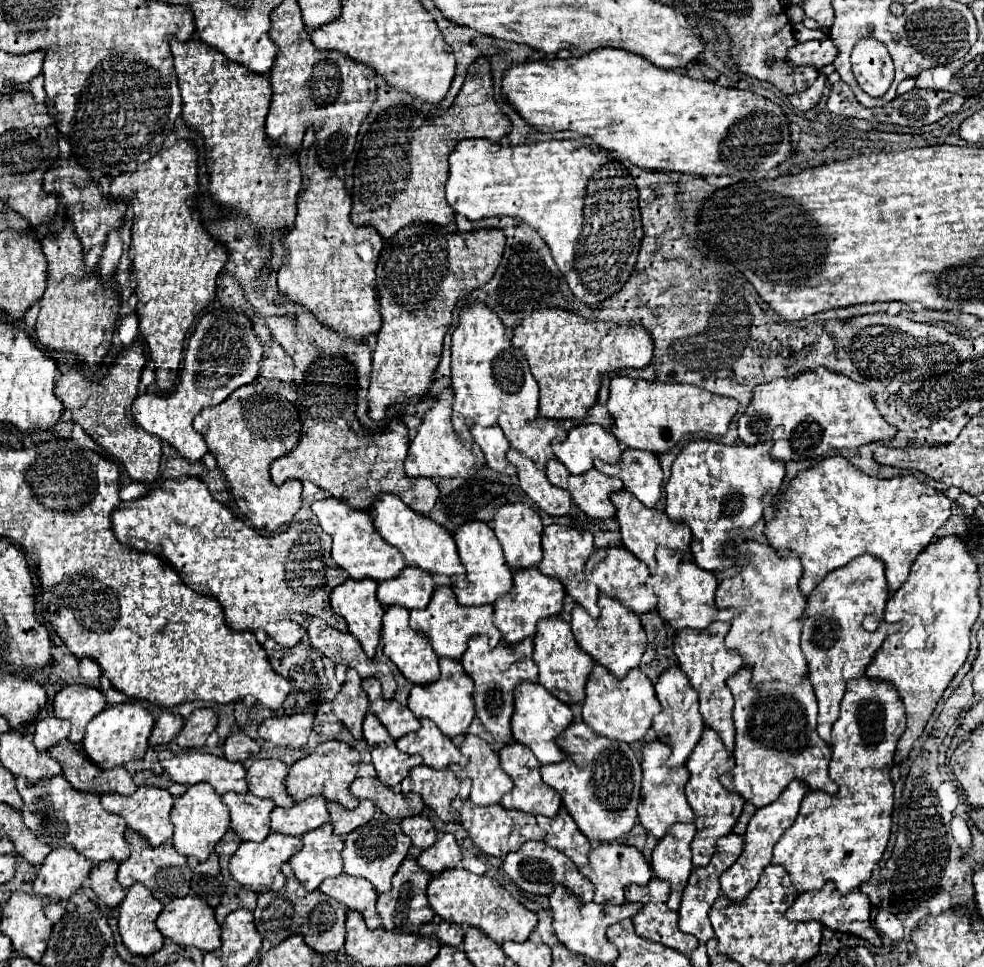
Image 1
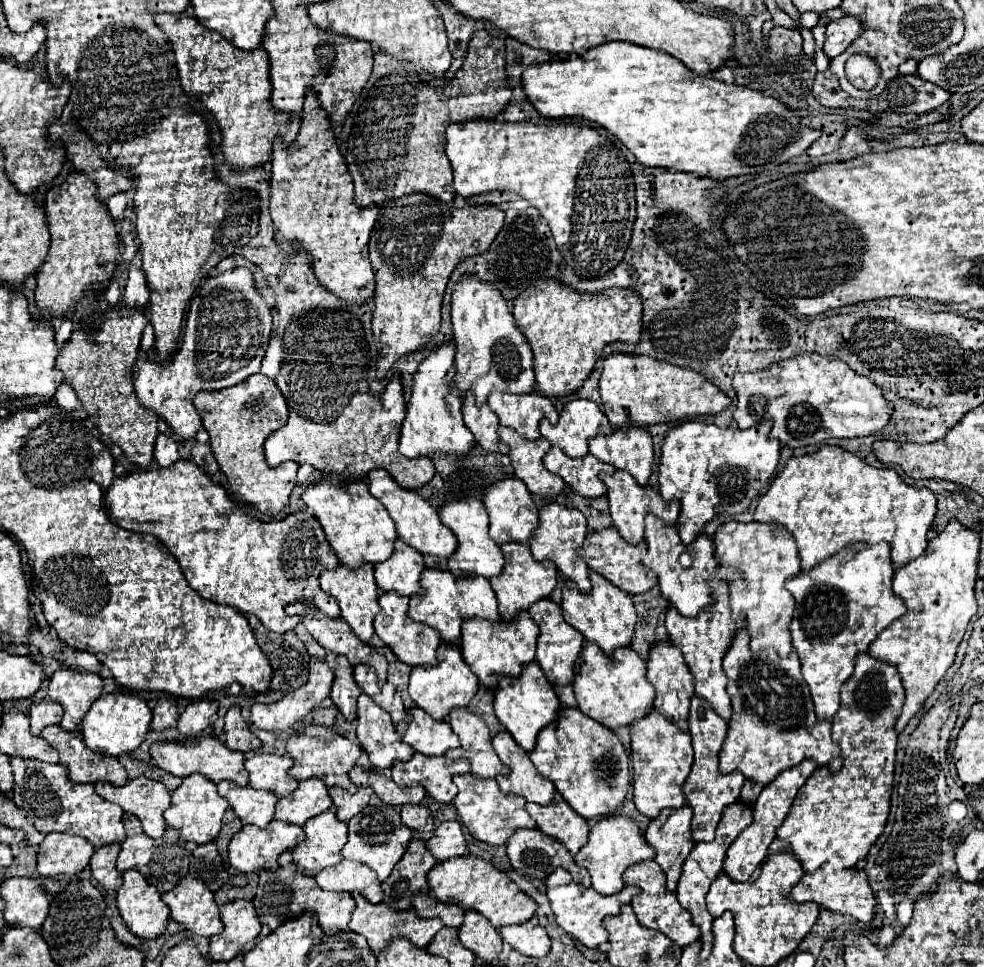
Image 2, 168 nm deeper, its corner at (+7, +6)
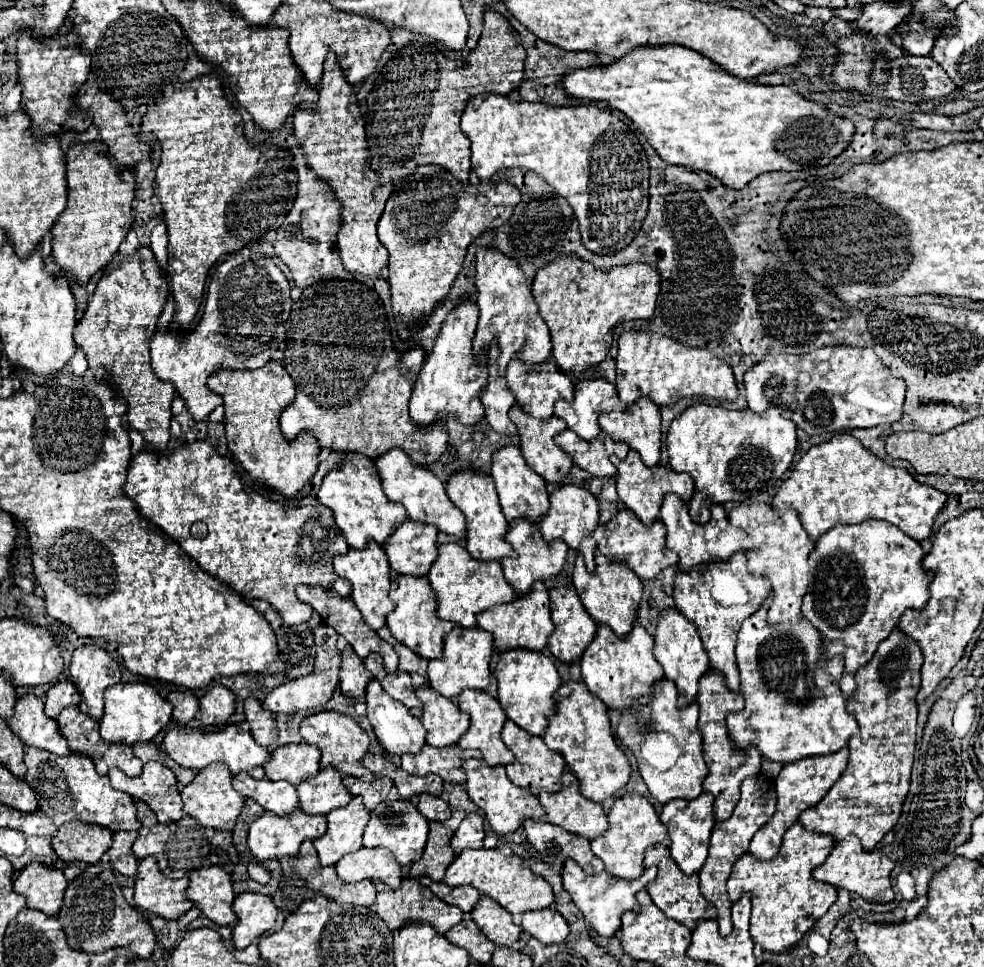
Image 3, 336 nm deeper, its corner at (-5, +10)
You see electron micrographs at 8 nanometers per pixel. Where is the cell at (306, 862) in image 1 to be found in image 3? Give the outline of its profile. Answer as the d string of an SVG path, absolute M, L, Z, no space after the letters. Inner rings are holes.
M354 797L346 807L334 809L328 815L328 831L314 841L322 865L336 865L344 855L362 849L362 833L370 819L362 797Z

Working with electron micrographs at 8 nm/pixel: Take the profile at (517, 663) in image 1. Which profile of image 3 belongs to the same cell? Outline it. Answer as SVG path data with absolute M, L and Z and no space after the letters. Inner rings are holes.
M536 585L536 589L528 593L528 597L516 597L508 605L496 605L492 609L486 609L476 619L478 619L478 627L494 635L494 647L498 653L504 653L516 647L540 651L544 649L548 635L554 631L554 623L550 619L550 599L548 599L546 585Z

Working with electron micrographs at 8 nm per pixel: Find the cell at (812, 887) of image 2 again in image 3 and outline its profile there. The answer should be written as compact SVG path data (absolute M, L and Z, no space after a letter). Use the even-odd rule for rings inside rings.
M846 837L846 841L838 841L830 853L830 857L814 869L814 879L834 885L836 889L846 889L862 895L874 903L890 903L894 901L894 891L890 883L890 873L894 869L894 861L886 857L880 849L864 851L858 837Z

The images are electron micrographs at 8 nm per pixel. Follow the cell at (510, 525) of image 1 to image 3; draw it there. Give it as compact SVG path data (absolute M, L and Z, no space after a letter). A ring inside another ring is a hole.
M508 445L496 451L496 455L492 455L492 477L496 481L496 491L500 497L500 505L502 505L502 513L506 515L508 521L516 519L516 517L526 517L532 521L538 521L550 507L548 501L548 491L546 491L546 481L536 475L528 463L524 461L520 447L516 445Z

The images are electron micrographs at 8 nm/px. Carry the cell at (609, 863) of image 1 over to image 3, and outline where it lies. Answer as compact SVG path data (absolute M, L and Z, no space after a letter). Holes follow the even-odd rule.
M626 793L626 795L618 797L608 813L608 823L610 823L610 827L602 833L602 837L592 839L592 851L596 857L600 857L604 861L606 871L612 873L614 877L622 877L622 879L640 877L644 871L646 847L656 845L656 843L670 845L666 825L656 815L654 805L638 793Z

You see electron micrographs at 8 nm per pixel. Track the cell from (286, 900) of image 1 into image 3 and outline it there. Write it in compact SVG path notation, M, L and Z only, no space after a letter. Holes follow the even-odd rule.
M306 839L300 847L300 853L296 857L282 857L280 859L282 863L282 883L280 883L280 889L274 893L274 903L280 911L296 911L298 905L304 901L304 899L310 899L314 893L324 893L328 897L332 897L336 903L354 903L354 905L366 905L370 907L374 903L374 897L376 897L376 889L374 889L374 883L370 879L364 879L364 881L358 881L358 883L346 883L346 881L340 881L340 877L336 875L336 869L334 865L320 865L320 859L318 859L318 853L312 845L310 839Z

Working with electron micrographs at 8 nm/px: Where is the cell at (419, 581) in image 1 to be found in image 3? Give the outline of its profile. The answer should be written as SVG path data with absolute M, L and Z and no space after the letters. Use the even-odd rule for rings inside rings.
M404 521L404 525L392 533L388 545L384 547L390 567L402 575L426 575L438 555L436 535L438 529L432 529L432 525Z

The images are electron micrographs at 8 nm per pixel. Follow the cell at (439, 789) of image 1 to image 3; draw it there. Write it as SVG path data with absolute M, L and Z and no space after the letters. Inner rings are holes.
M424 745L422 751L416 755L402 755L400 767L410 775L436 773L444 781L450 781L454 785L462 785L466 781L462 769L462 749L458 745L450 745L442 749Z

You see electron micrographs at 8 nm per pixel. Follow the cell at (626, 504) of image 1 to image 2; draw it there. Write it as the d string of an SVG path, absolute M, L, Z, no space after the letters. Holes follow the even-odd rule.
M614 471L612 475L604 475L602 479L608 487L608 503L610 503L610 513L612 513L612 521L614 527L620 531L620 535L628 541L628 543L642 543L644 539L644 519L648 513L658 515L666 525L674 525L676 517L680 513L680 501L664 501L660 497L658 491L654 491L652 487L640 487L630 473L626 471Z

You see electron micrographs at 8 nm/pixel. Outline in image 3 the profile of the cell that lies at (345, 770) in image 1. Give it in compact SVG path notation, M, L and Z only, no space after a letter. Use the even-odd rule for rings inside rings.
M320 711L320 713L314 713L314 715L302 719L302 723L300 723L300 735L304 737L306 743L320 747L320 751L322 751L320 765L322 767L336 765L336 769L340 773L358 777L362 781L372 781L374 779L372 771L368 771L362 765L362 757L366 755L368 745L370 745L368 733L352 717L342 715L342 713L336 713L336 711Z

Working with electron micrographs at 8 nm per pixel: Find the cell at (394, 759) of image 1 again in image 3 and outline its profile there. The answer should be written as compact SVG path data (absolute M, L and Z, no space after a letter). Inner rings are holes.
M372 679L366 687L366 705L368 705L368 721L372 723L378 741L390 755L418 753L422 749L422 745L426 743L426 729L424 729L422 721L412 717L400 701L392 699L388 693L384 693L382 685L376 679Z

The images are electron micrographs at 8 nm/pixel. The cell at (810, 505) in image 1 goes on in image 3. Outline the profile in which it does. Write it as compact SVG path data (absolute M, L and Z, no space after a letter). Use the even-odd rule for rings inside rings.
M838 433L830 441L824 441L820 445L814 445L808 449L802 459L796 463L788 479L780 485L772 505L778 511L784 509L796 509L800 513L800 521L806 529L806 533L816 541L822 533L826 533L836 523L852 523L852 521L864 521L864 519L882 519L892 525L896 525L900 531L904 531L908 537L916 541L928 539L934 517L940 513L940 509L946 503L946 495L930 485L918 483L906 469L902 467L890 467L882 459L878 459L870 449L866 449L856 437L848 433Z

